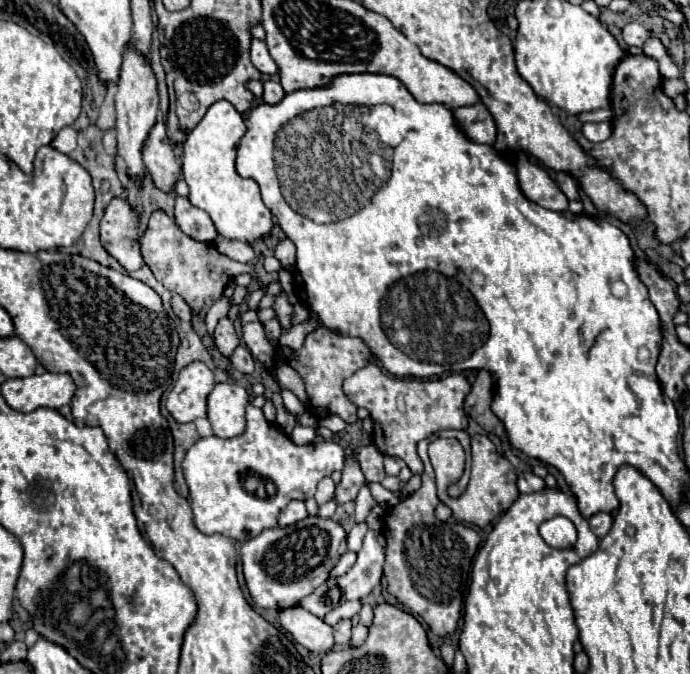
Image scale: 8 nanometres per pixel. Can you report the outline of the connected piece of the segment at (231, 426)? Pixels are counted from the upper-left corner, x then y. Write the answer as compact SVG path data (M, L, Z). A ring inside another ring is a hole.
M216 384L208 396L208 420L218 438L236 438L246 430L248 392L236 384Z

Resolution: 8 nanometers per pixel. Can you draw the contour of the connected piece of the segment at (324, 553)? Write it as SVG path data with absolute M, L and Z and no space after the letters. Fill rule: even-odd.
M308 516L296 526L270 528L250 538L242 544L240 556L244 564L244 578L248 592L256 606L260 608L292 608L314 588L324 584L346 552L346 532L344 528L320 516Z

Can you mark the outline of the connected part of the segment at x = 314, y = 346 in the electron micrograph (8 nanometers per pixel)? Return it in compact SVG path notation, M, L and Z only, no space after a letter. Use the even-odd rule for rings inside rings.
M320 326L316 332L306 336L302 348L294 352L294 358L290 358L288 364L300 374L300 378L302 378L302 382L306 386L308 404L310 404L308 412L312 412L316 416L336 414L346 424L354 424L358 420L358 416L356 416L358 406L352 404L352 402L346 402L342 382L346 378L350 378L354 372L358 372L360 368L368 366L370 360L372 360L372 352L368 350L368 346L360 338L338 336L338 334L330 332L328 328Z

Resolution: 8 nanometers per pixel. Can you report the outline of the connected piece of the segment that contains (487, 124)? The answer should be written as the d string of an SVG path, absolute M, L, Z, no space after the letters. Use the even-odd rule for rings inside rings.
M482 102L464 106L464 108L456 108L452 110L452 114L454 114L458 128L472 142L488 144L488 146L496 142L496 122L492 120L492 114L488 112L488 108Z

